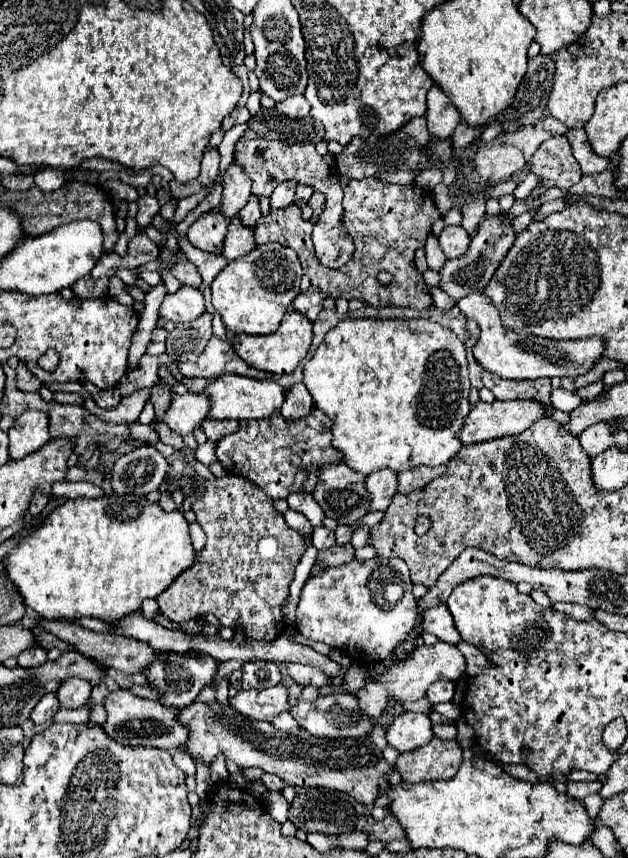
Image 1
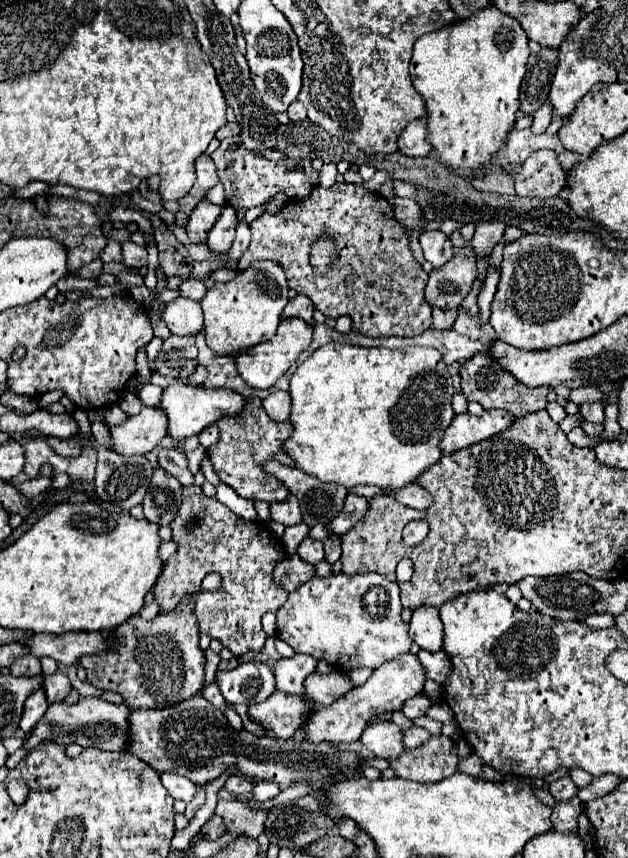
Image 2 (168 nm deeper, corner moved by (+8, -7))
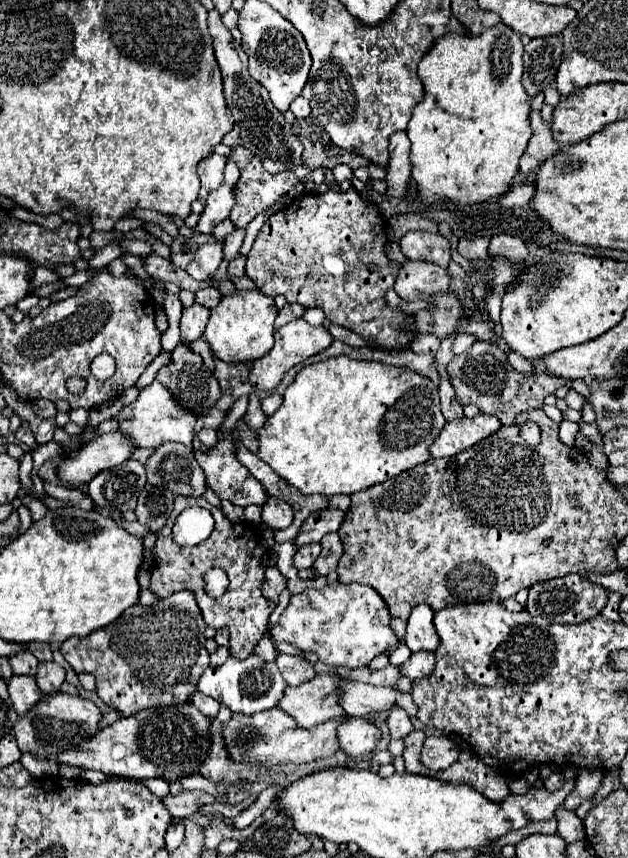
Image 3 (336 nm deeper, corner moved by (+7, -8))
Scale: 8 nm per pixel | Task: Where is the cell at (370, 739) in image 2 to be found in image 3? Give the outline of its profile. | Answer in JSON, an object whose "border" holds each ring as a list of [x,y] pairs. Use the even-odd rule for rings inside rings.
{"border":[[[350,717],[338,727],[338,739],[340,749],[352,757],[368,755],[376,749],[382,733],[376,725],[372,725],[366,719],[354,719]]]}

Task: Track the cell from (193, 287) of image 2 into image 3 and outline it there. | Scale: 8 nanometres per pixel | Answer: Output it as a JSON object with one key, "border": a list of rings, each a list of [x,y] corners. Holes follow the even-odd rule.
{"border":[[[206,287],[206,289],[198,289],[198,291],[196,291],[196,303],[204,305],[204,307],[208,307],[208,309],[216,307],[216,305],[220,303],[220,297],[222,297],[220,291],[214,289],[214,287]]]}

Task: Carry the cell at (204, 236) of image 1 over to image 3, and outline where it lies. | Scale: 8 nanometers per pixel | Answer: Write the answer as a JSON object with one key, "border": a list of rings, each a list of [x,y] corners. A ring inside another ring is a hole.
{"border":[[[220,185],[210,197],[206,199],[206,207],[200,215],[200,221],[196,225],[196,231],[210,235],[212,229],[222,223],[234,207],[234,187],[232,185]]]}

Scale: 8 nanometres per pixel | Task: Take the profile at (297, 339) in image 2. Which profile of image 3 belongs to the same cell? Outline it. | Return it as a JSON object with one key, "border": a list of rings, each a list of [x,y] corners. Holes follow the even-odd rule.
{"border":[[[294,319],[288,325],[276,329],[274,339],[276,339],[276,345],[272,347],[272,351],[266,353],[264,357],[252,361],[252,365],[250,365],[250,385],[256,389],[262,389],[262,391],[272,391],[282,381],[286,371],[290,371],[294,365],[302,363],[304,359],[320,353],[322,349],[326,349],[332,343],[332,335],[322,325],[312,327],[304,319]]]}

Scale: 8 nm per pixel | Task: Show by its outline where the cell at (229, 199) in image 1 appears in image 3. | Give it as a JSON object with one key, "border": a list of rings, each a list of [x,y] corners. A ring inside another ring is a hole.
{"border":[[[214,237],[212,243],[204,243],[198,247],[192,263],[186,267],[188,275],[198,281],[208,281],[210,275],[218,269],[224,257],[224,239]]]}

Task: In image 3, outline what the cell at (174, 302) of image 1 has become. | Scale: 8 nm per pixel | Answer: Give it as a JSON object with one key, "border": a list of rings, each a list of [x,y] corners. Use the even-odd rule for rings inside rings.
{"border":[[[194,303],[192,307],[186,307],[180,317],[180,331],[184,341],[196,341],[204,335],[206,323],[210,317],[210,309]]]}

